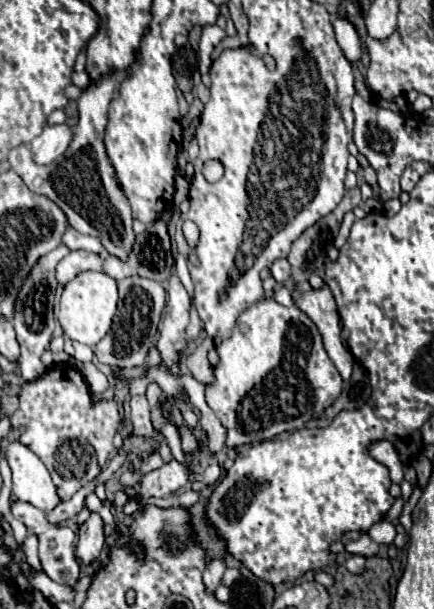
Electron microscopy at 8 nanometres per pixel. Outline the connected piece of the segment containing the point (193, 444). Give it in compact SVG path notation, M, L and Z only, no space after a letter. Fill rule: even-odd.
M181 427L179 431L181 431L181 447L183 447L183 451L185 453L195 453L199 449L201 441L195 435L191 435L191 431L187 427Z

